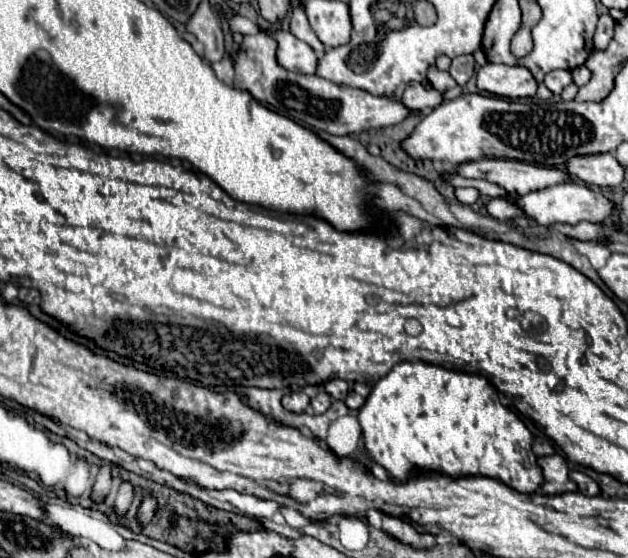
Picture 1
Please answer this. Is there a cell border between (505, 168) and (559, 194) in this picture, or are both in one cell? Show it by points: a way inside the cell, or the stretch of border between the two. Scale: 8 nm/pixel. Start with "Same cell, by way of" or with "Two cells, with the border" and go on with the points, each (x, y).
Two cells, with the border (508, 192), (517, 192), (520, 194), (525, 194), (539, 189), (549, 188), (551, 185), (558, 185), (569, 180)

